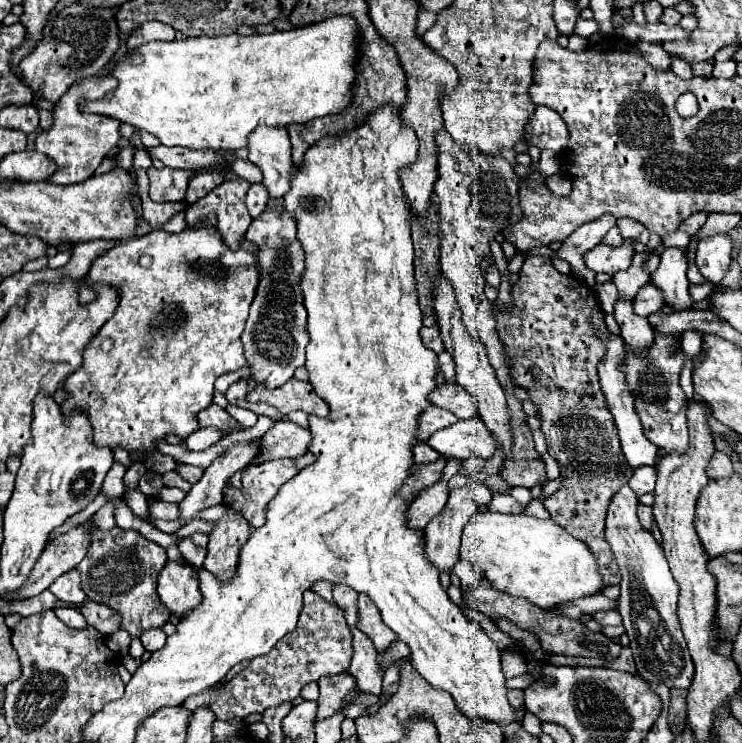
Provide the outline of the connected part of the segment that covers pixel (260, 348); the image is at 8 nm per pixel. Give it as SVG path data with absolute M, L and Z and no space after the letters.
M271 209L255 219L245 233L245 239L257 247L257 261L261 267L261 281L249 309L243 339L247 365L251 369L247 379L271 389L281 387L293 377L297 367L305 365L305 347L309 343L307 311L299 287L305 269L305 253L295 233L297 227L293 217L287 211L275 213Z

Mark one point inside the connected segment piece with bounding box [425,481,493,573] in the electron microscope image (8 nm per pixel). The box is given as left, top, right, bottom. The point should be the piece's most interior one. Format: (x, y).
(443, 533)

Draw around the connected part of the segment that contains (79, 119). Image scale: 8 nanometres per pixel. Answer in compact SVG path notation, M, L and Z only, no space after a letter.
M103 71L101 75L87 79L79 85L73 85L59 103L55 103L55 123L49 131L43 131L37 141L35 141L35 149L45 153L49 159L53 159L57 163L57 173L53 177L49 177L51 183L57 185L73 185L73 183L81 183L85 179L89 179L95 169L101 165L103 155L107 155L111 149L117 147L119 143L119 121L113 121L109 117L103 115L87 115L79 111L79 101L81 99L101 99L107 91L113 91L117 87L117 79L107 77L107 71Z

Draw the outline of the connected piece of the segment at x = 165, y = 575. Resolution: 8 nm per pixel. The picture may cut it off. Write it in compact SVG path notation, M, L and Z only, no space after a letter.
M185 559L167 561L157 579L157 593L161 597L161 603L175 617L183 619L201 601L197 571Z

